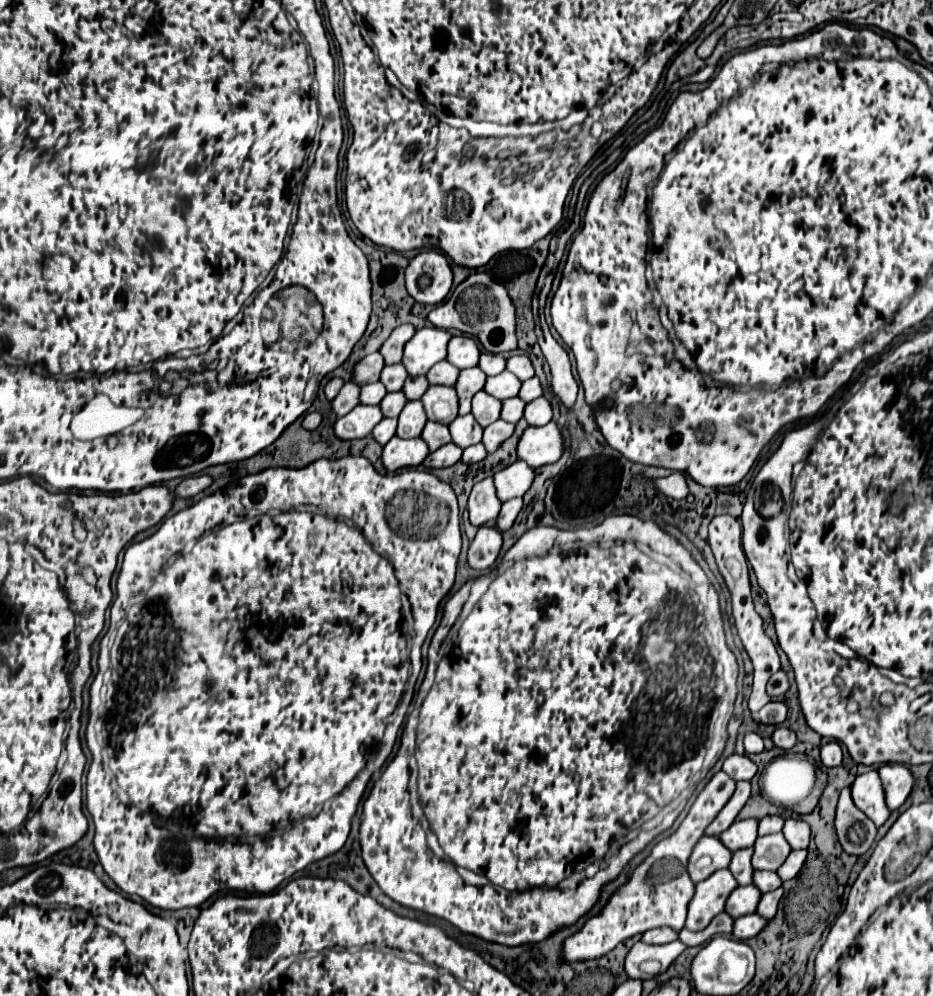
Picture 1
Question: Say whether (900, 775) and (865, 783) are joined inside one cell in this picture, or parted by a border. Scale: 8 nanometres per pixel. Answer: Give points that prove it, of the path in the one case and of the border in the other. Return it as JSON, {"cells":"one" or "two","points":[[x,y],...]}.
{"cells":"two","points":[[878,771],[883,786],[883,791],[885,794],[885,803],[891,811]]}

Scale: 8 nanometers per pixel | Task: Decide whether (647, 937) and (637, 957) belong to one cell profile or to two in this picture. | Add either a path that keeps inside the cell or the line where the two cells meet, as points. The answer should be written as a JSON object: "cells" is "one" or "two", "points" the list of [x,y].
{"cells":"two","points":[[641,941],[644,944],[662,945],[668,944],[668,942],[673,942],[674,940],[678,939]]}

